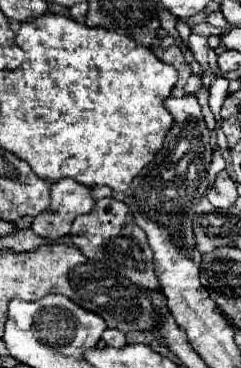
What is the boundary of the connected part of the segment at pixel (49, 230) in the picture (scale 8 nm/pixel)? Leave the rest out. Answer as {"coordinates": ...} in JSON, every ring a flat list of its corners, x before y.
{"coordinates":[[60,179,50,187,50,207,34,217,32,231,46,239,70,235,70,227,78,215,86,215,96,205,92,187,78,185,72,179]]}

